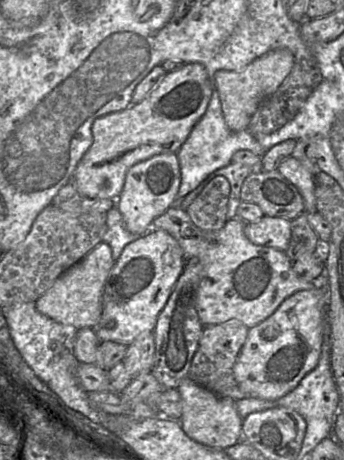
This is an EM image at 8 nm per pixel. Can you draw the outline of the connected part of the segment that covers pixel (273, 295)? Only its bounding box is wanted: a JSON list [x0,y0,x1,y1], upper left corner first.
[152,206,315,328]

